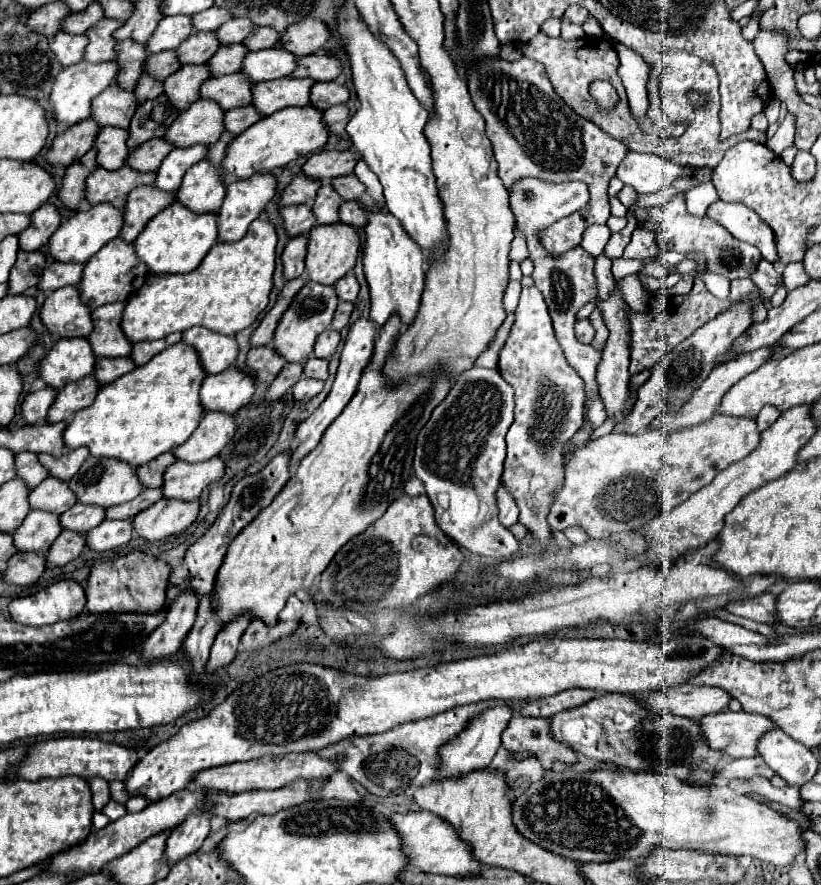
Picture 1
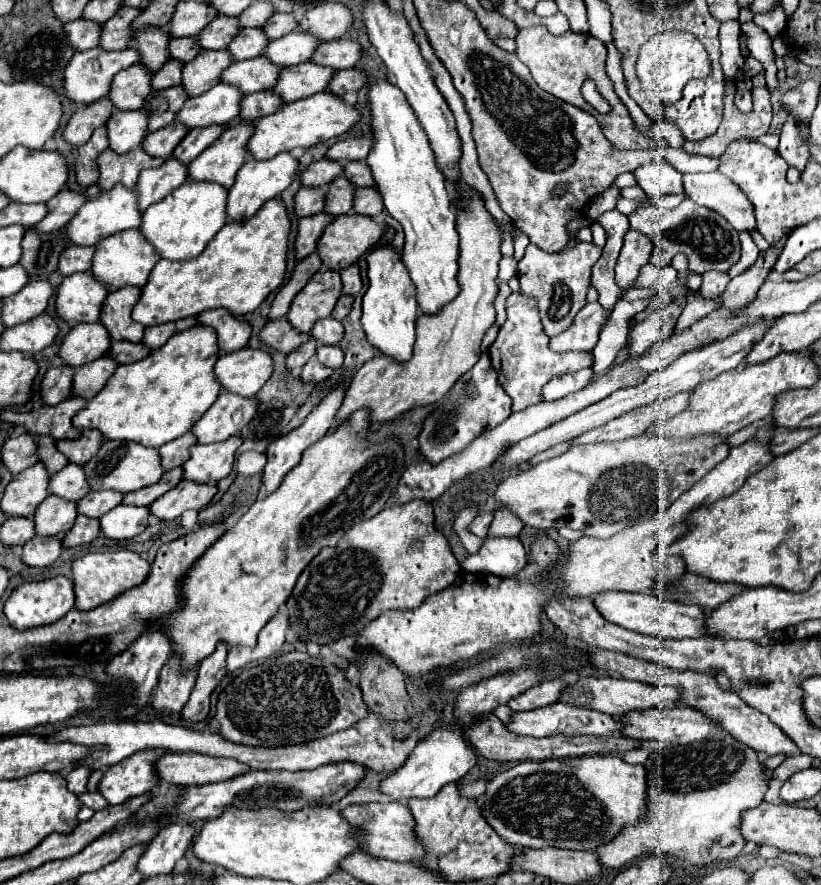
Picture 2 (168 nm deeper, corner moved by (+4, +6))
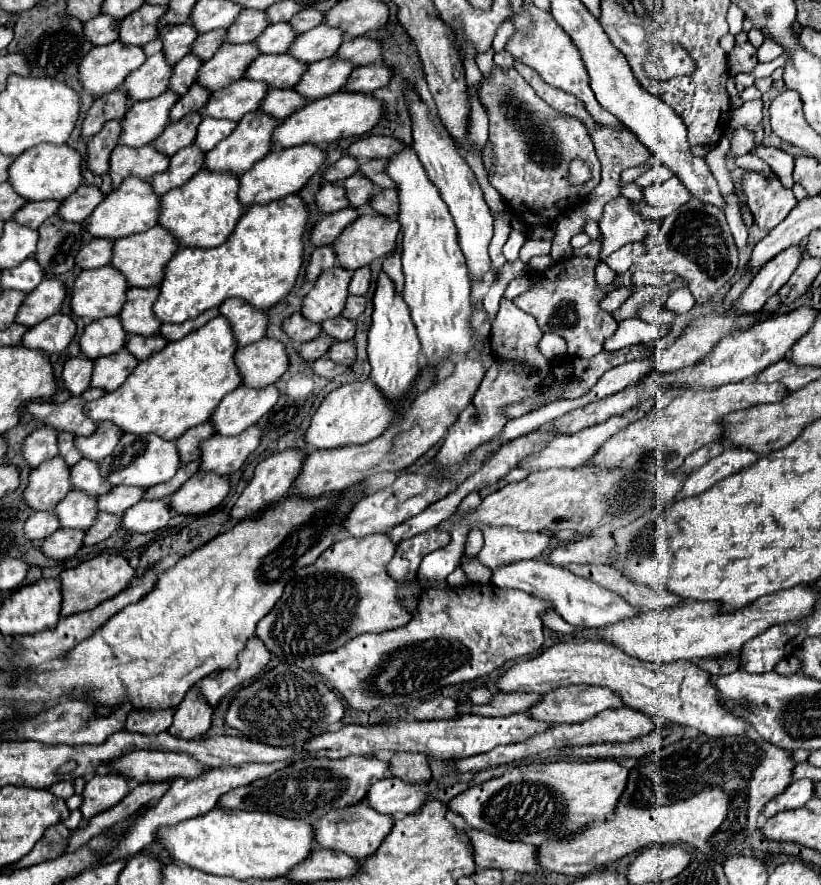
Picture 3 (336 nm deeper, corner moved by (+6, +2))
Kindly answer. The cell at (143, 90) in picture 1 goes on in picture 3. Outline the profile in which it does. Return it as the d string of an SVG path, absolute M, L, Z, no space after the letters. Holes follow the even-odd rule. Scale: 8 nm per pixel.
M187 55L183 57L175 67L173 67L173 75L171 75L171 89L175 89L177 95L185 95L189 91L189 87L197 81L197 73L201 67L201 59L197 55Z

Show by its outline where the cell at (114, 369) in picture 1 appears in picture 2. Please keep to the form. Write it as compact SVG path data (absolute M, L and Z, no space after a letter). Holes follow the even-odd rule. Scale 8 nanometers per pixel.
M115 341L111 343L111 349L109 349L109 357L113 357L119 365L135 363L143 359L147 353L149 349L145 349L143 343L129 343L129 341Z

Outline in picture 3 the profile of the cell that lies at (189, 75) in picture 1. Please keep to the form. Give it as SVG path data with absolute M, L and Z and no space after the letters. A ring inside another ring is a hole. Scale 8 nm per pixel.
M225 43L223 49L219 49L219 53L215 53L215 57L211 57L211 61L203 63L203 67L199 69L197 83L201 83L203 87L207 87L211 91L223 89L223 87L231 85L233 81L241 79L245 69L259 55L261 53L255 43L245 43L245 45Z

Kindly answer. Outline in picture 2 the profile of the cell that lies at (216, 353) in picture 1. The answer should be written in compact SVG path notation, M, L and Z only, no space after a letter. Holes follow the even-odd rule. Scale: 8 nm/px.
M225 309L203 311L197 315L197 321L215 331L217 347L223 355L245 347L249 335L251 335L251 327L247 325L247 321L225 313Z

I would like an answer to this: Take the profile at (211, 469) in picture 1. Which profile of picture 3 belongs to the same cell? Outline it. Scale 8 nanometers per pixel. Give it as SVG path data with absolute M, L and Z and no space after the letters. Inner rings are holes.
M253 425L233 437L209 437L207 441L203 441L201 471L215 471L219 475L231 475L239 471L245 465L247 457L259 447L261 435L263 431L259 429L259 425Z

